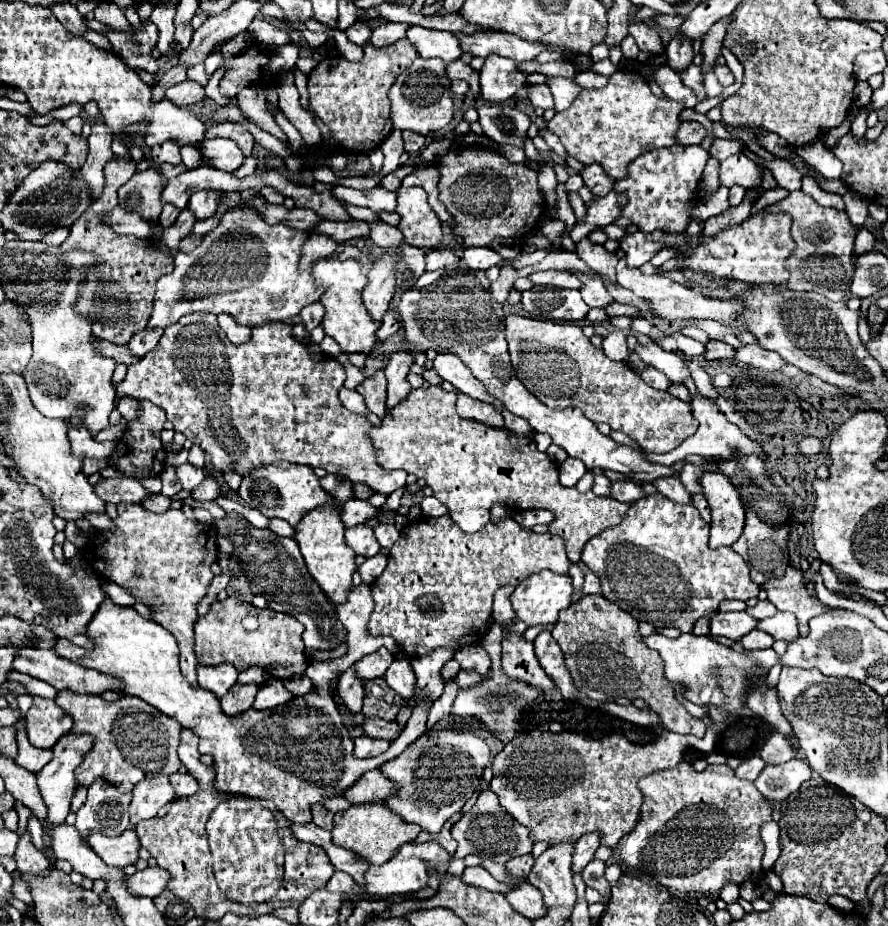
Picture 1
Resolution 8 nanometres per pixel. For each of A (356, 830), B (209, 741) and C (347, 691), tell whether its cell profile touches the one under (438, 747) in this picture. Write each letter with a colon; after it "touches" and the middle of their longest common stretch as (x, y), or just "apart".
A: touches (401, 817)
B: touches (387, 760)
C: apart

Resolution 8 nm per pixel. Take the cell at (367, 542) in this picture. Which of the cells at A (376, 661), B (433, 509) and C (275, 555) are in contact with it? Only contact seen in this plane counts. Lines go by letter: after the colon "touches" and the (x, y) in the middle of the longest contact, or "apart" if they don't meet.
A: apart
B: apart
C: apart

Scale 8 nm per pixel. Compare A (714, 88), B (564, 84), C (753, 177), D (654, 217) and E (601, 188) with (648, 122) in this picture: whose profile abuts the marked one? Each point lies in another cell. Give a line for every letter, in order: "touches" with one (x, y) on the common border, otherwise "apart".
A: apart
B: touches (571, 102)
C: apart
D: touches (639, 155)
E: touches (602, 168)

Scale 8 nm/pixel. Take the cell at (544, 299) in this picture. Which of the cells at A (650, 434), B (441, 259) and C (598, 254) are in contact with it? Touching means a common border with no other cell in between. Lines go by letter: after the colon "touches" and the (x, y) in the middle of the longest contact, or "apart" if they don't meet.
A: touches (550, 319)
B: apart
C: apart

